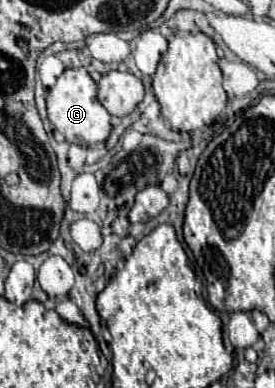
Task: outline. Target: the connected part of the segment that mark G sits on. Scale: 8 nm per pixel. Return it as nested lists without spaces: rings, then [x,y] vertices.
[[[70,67],[66,69],[56,85],[48,91],[46,97],[48,105],[48,119],[56,131],[64,135],[68,143],[76,143],[82,147],[92,147],[96,143],[104,143],[110,135],[110,113],[100,105],[96,99],[96,83],[84,67]]]

